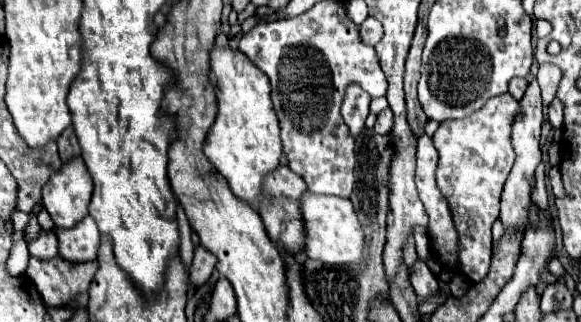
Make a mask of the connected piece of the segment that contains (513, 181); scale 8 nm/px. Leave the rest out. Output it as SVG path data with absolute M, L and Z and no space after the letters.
M536 80L530 82L524 98L520 100L520 116L516 118L512 126L512 146L516 150L516 162L514 168L506 180L504 192L502 192L502 206L500 206L500 220L506 232L522 232L522 228L528 222L528 210L532 204L530 192L532 192L532 182L534 182L534 172L536 166L542 162L542 152L540 152L540 126L542 126L542 100L540 100L540 86Z

